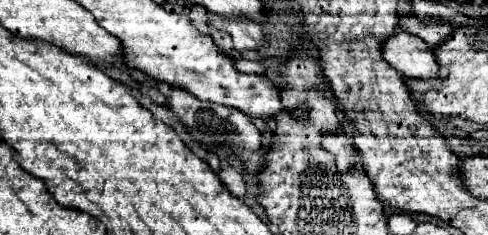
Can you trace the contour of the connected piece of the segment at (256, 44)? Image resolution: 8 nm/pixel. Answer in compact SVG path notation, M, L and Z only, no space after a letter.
M208 18L208 23L215 24L217 28L223 28L231 34L233 38L233 46L237 52L245 52L245 50L255 50L261 48L267 38L263 34L262 26L252 20L231 20L228 18Z

